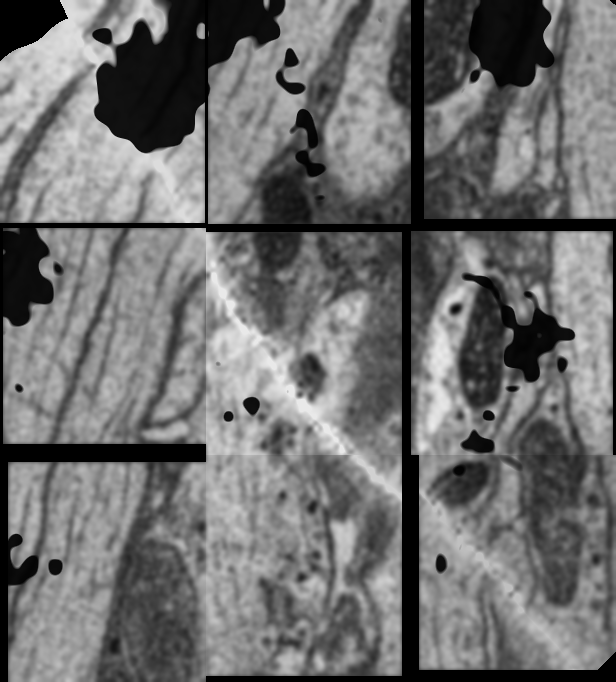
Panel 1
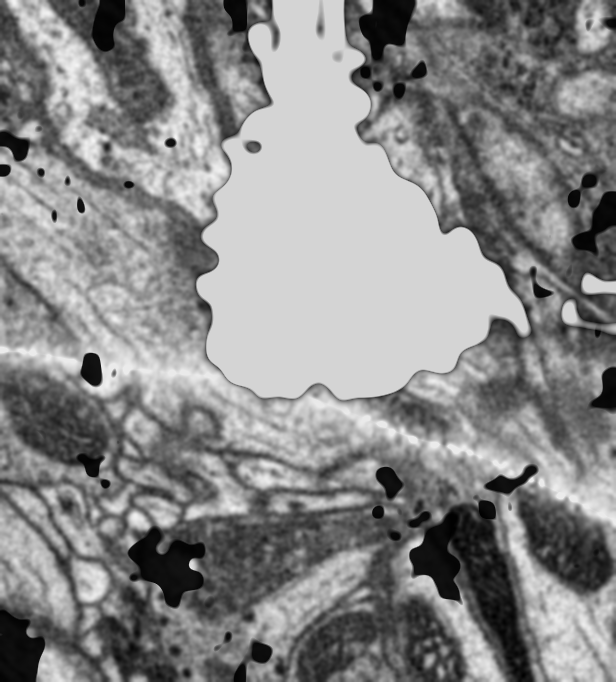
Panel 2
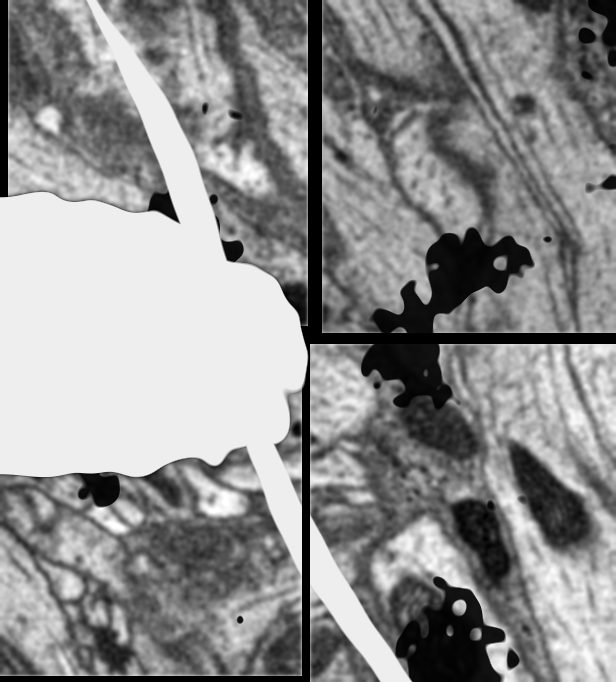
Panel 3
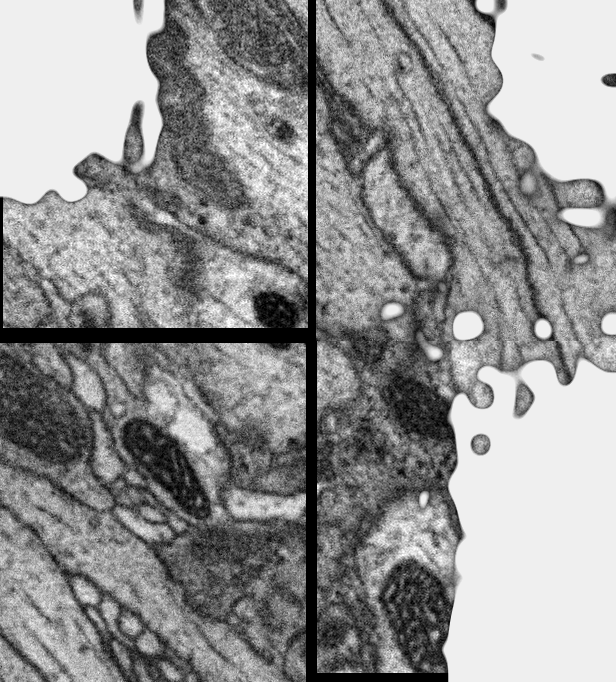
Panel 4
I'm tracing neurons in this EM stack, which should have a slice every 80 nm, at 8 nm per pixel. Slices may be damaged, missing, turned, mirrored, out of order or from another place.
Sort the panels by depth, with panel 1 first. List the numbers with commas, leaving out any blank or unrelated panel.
1, 4, 3, 2

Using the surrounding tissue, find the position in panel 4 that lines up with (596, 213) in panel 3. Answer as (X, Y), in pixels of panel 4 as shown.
(567, 232)

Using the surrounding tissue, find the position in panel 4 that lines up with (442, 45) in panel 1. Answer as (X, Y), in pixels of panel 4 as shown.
(422, 620)

